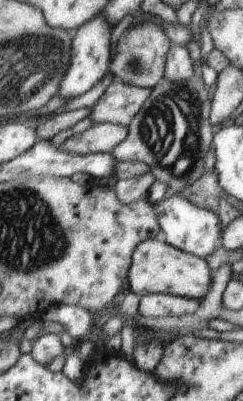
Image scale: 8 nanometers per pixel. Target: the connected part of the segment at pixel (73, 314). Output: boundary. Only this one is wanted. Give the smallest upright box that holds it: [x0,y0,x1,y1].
[42,306,94,342]

